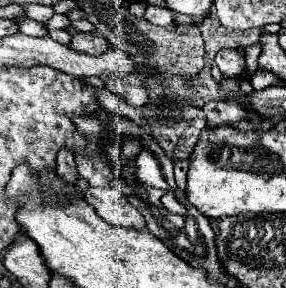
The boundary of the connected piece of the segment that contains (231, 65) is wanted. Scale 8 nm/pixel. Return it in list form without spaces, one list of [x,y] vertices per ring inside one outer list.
[[[219,50],[217,52],[217,66],[227,78],[239,76],[245,70],[245,58],[237,50]]]

